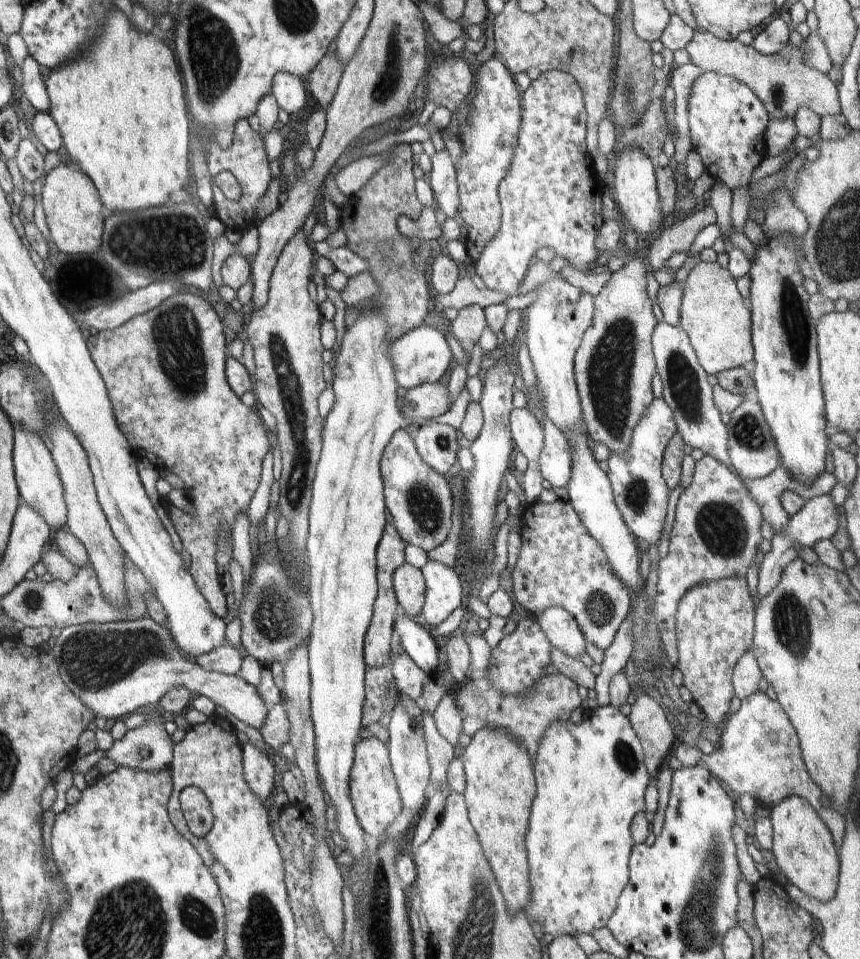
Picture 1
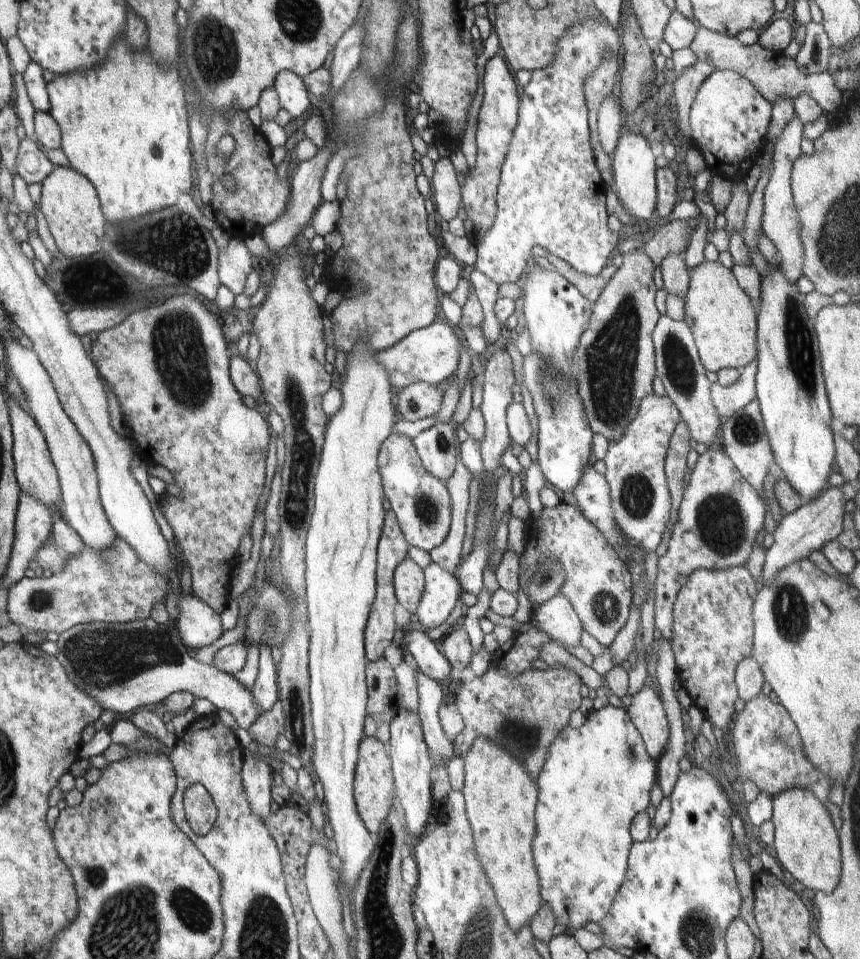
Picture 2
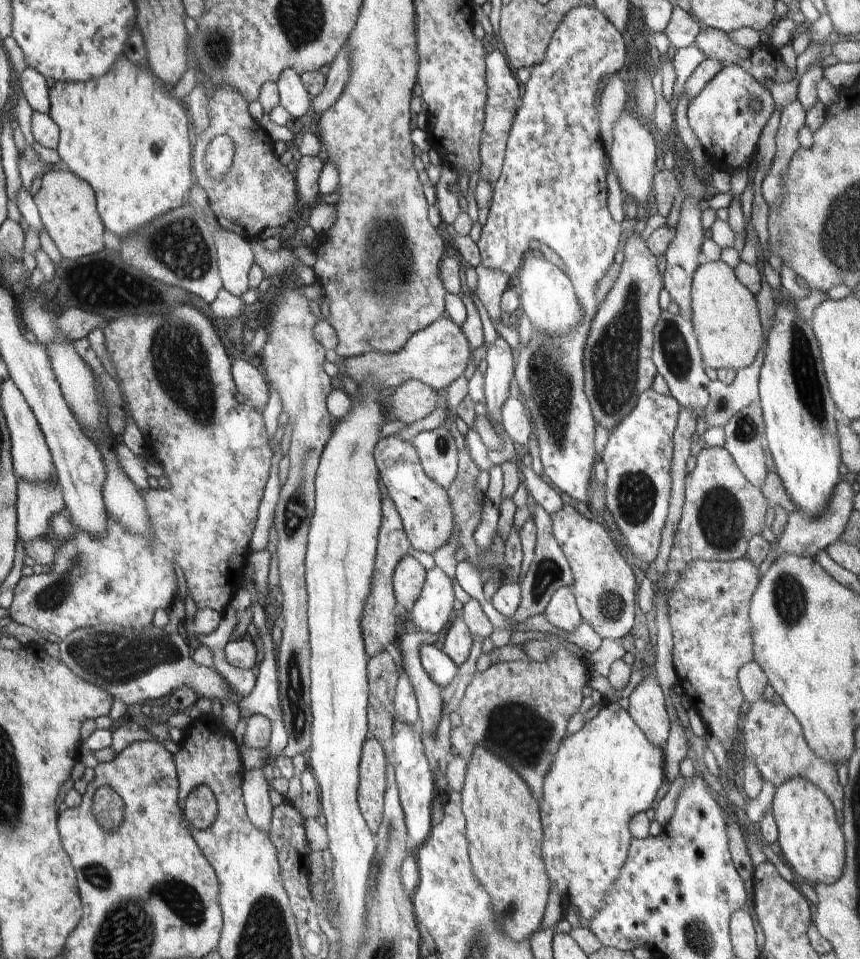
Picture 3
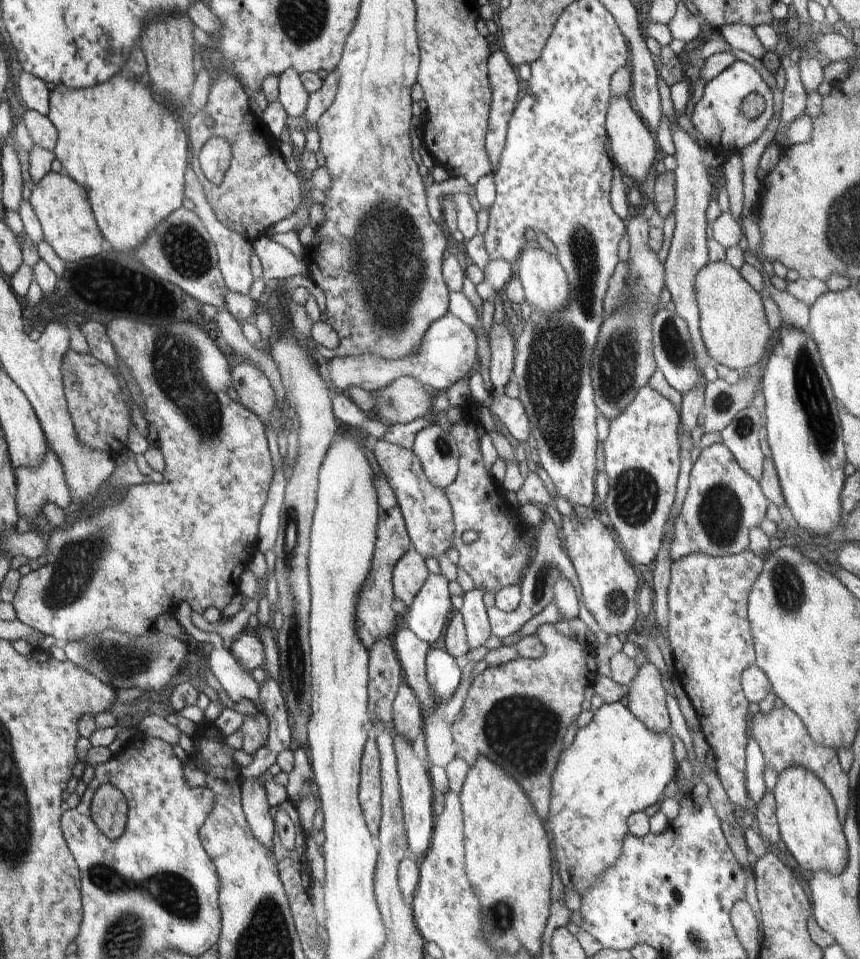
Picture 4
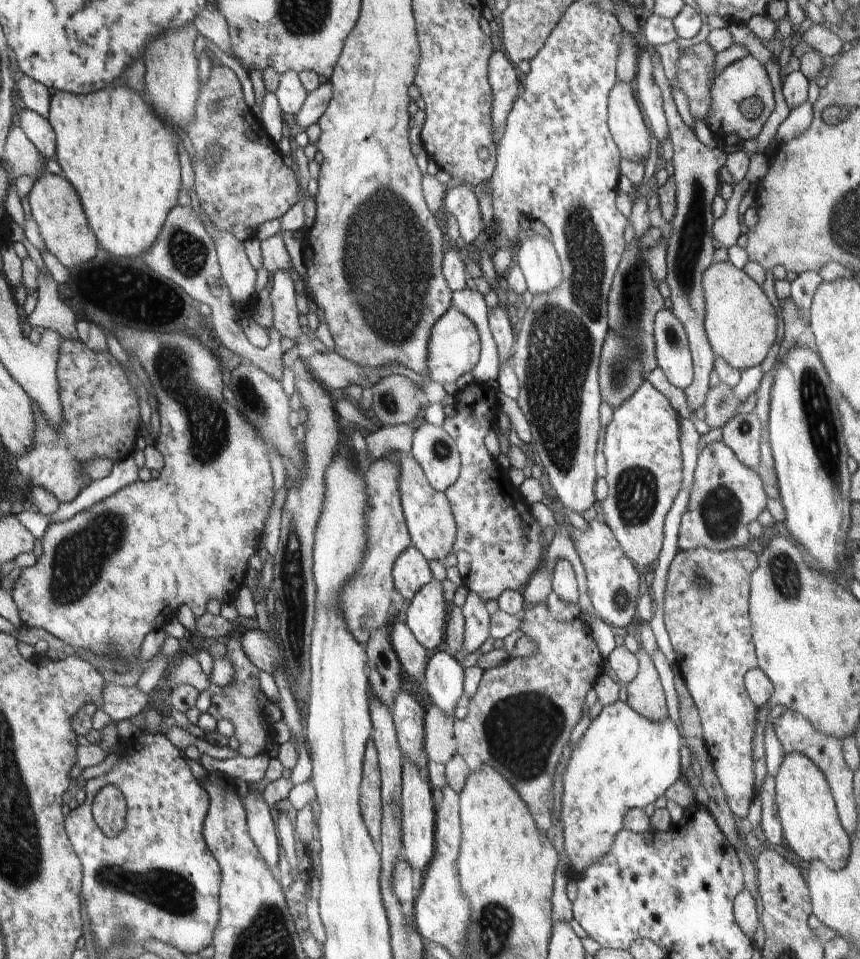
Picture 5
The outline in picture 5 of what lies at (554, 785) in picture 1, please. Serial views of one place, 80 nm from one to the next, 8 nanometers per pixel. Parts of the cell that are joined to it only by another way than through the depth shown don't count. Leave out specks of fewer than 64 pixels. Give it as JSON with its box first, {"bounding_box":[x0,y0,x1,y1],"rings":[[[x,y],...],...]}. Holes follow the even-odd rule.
{"bounding_box":[560,701,684,881],"rings":[[[624,701],[603,706],[600,713],[591,719],[583,737],[575,744],[562,776],[560,820],[564,852],[569,860],[566,871],[570,880],[577,881],[588,865],[593,865],[609,853],[616,835],[625,828],[624,817],[629,810],[646,808],[665,794],[674,782],[684,777],[679,753],[684,744],[683,735],[670,717],[659,722],[648,720]]]}

